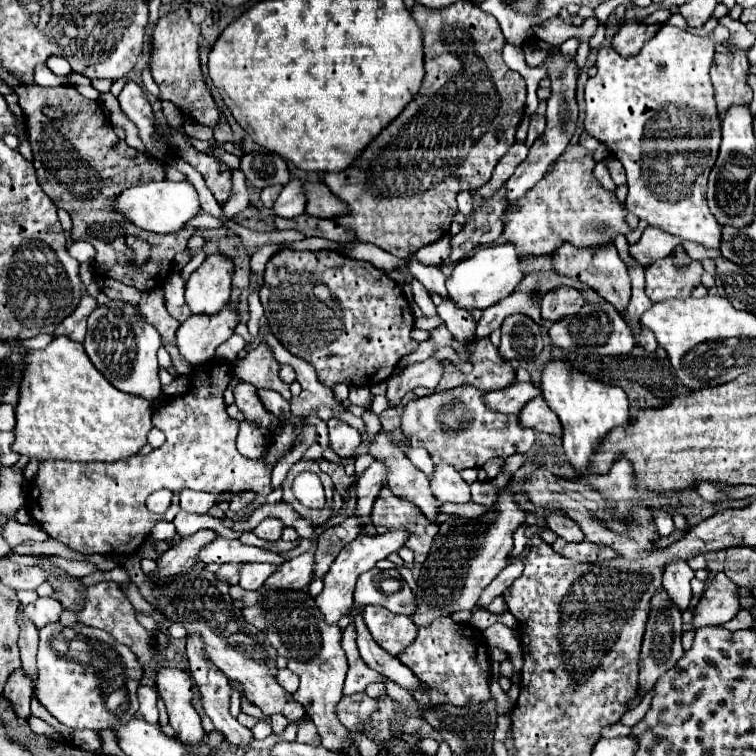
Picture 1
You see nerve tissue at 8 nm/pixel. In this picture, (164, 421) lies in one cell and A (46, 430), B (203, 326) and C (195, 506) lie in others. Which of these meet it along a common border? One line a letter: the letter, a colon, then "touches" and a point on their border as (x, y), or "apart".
A: touches (89, 461)
B: touches (204, 363)
C: touches (193, 490)

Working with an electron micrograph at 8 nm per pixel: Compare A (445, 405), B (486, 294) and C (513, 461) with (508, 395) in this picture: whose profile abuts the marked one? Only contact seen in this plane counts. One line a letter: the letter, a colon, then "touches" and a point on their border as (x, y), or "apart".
A: touches (496, 410)
B: apart
C: apart

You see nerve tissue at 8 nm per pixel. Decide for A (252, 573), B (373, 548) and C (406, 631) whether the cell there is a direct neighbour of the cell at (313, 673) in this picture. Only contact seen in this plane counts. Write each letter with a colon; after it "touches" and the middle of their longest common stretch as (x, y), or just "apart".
A: touches (251, 590)
B: touches (322, 614)
C: apart

